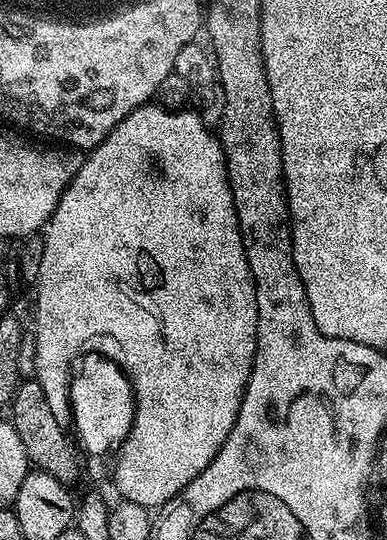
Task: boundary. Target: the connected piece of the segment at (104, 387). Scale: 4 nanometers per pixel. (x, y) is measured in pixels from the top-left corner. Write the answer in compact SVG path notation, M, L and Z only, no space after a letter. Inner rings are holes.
M89 353L72 370L72 380L68 383L68 403L72 406L70 426L74 431L74 442L79 453L86 459L87 473L89 470L92 474L100 474L104 470L104 457L119 451L132 430L136 411L132 379L124 375L124 369L117 362L111 362L102 354Z

